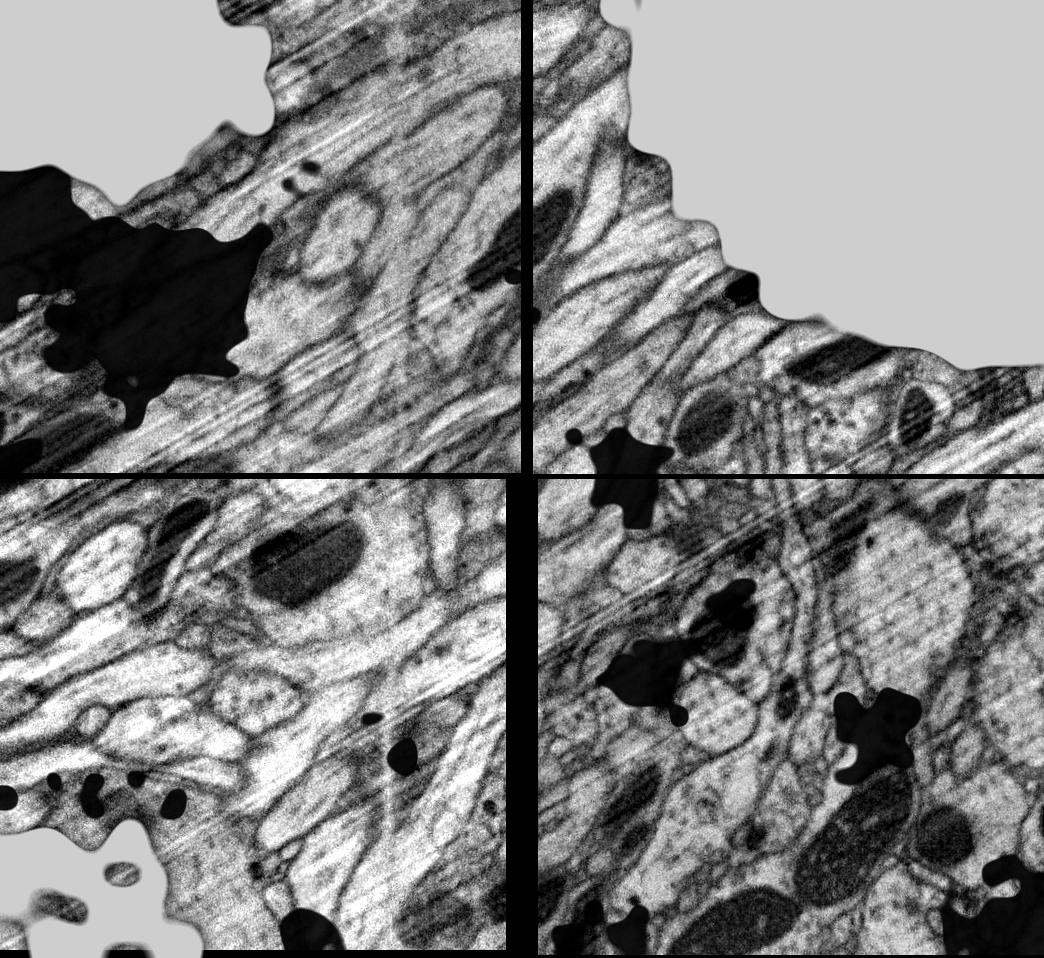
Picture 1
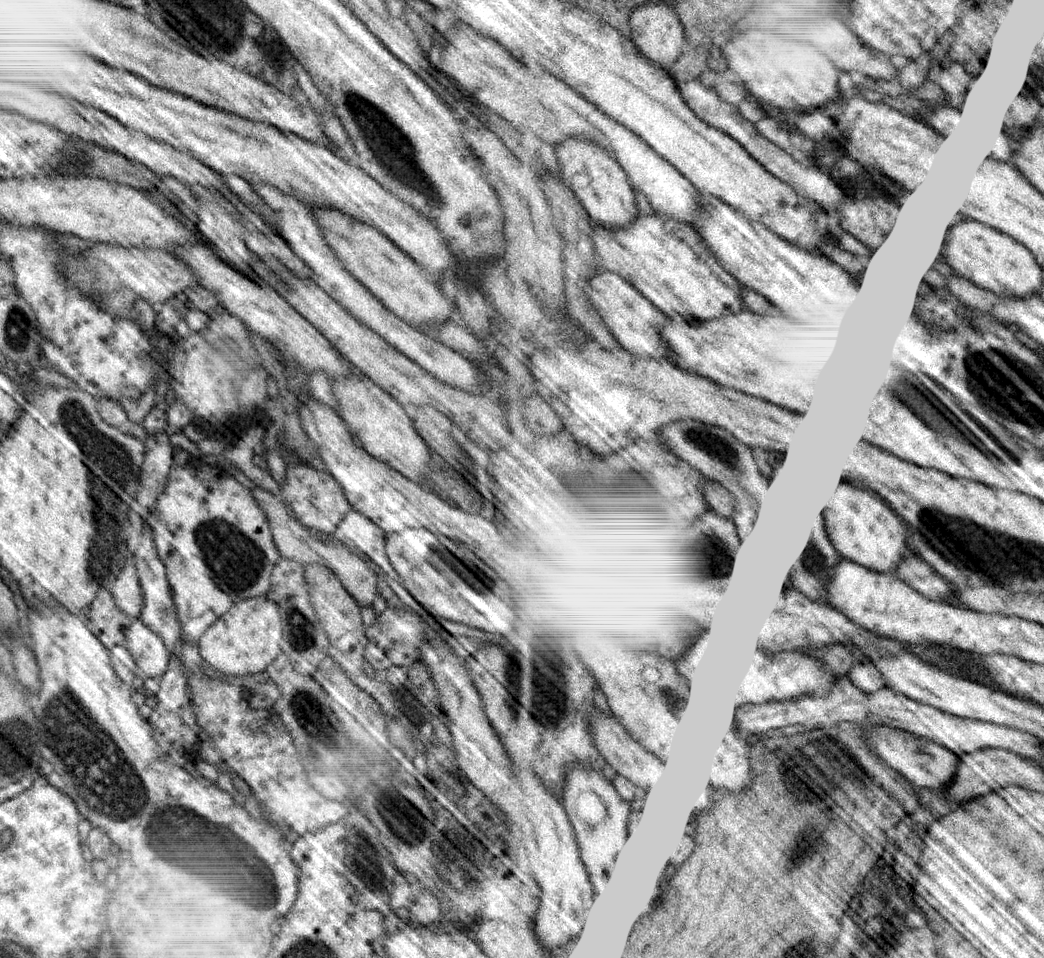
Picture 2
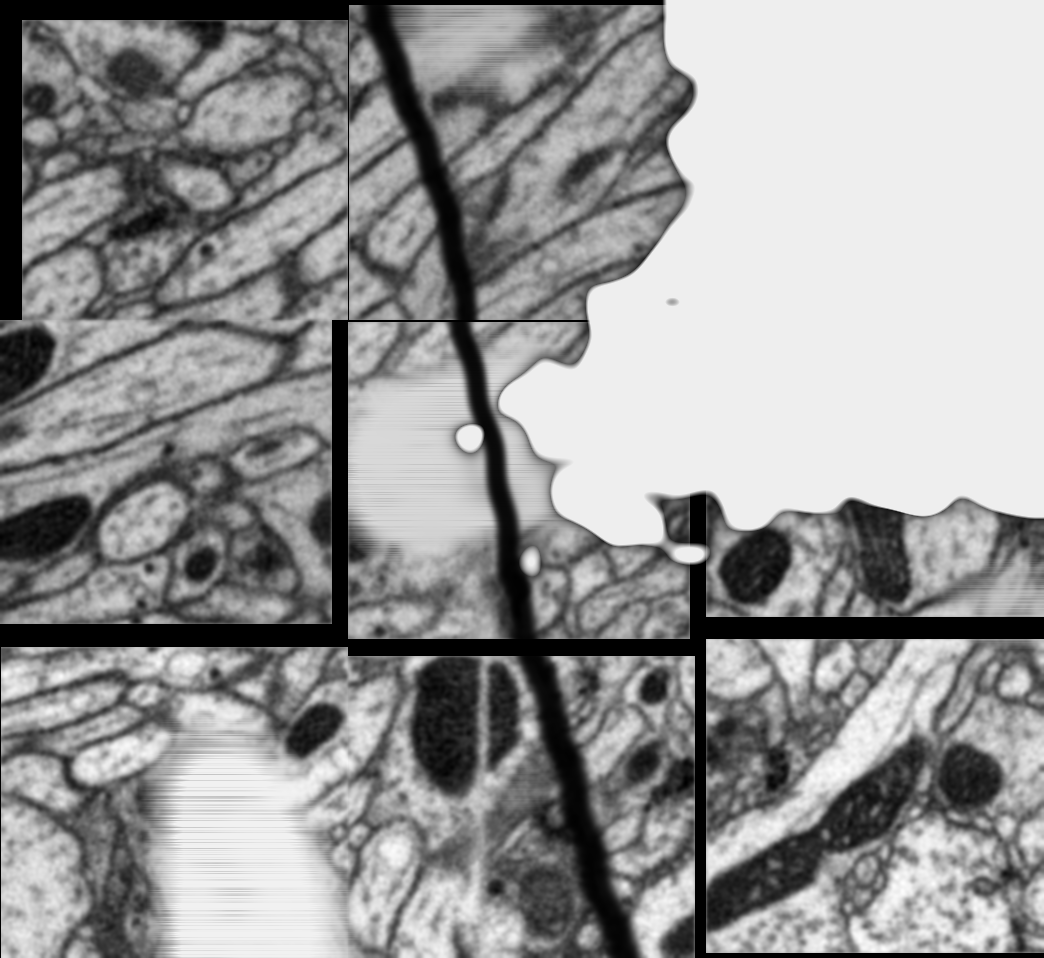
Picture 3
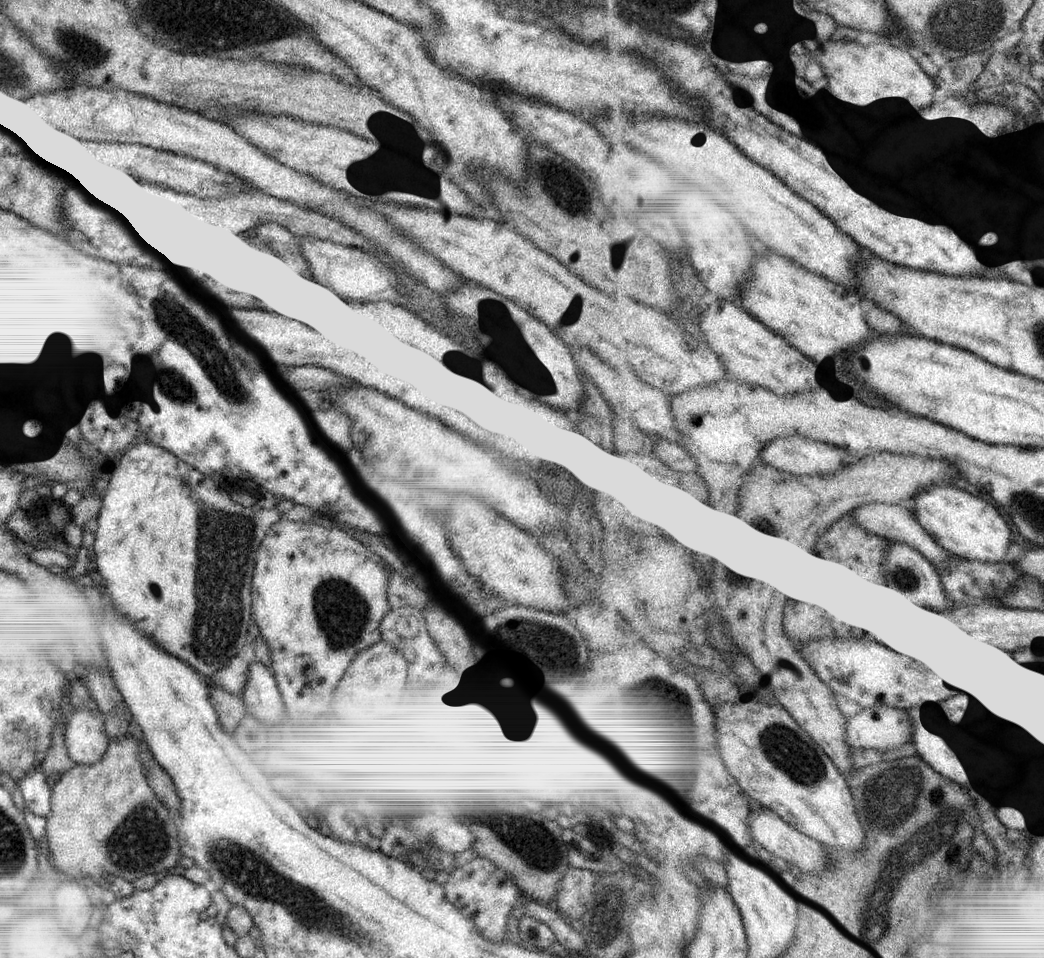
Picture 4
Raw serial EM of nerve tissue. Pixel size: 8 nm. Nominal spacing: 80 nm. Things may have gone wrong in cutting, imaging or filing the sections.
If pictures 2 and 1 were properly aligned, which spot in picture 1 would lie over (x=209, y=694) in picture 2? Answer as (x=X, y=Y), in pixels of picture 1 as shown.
(x=742, y=769)

